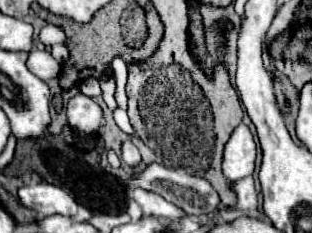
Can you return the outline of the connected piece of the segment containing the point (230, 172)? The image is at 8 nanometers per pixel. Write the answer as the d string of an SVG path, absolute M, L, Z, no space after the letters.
M243 123L239 124L223 148L223 162L221 162L223 176L229 182L249 176L255 168L255 150L257 144L249 128Z

